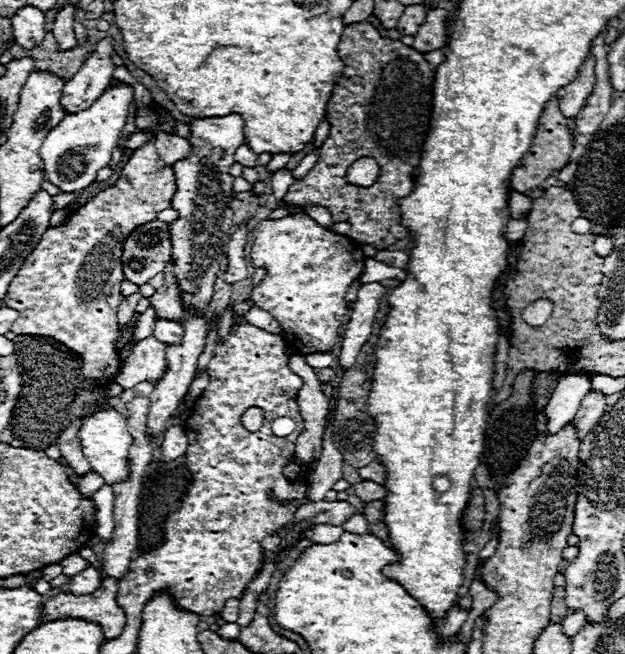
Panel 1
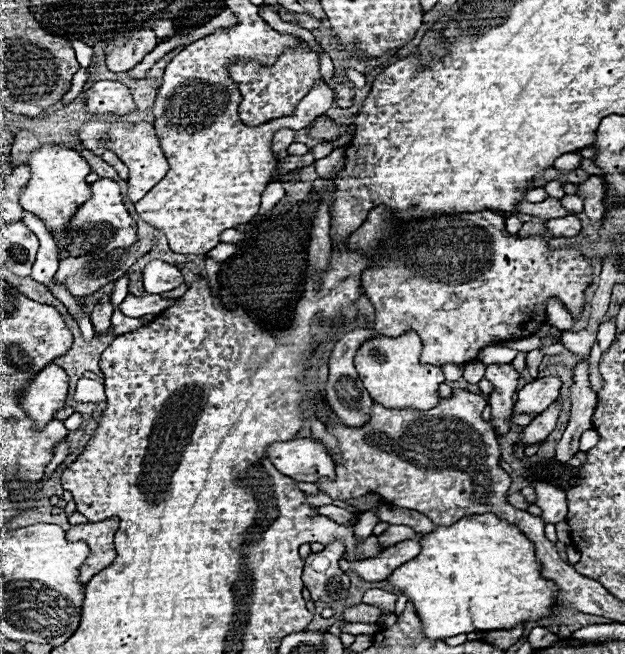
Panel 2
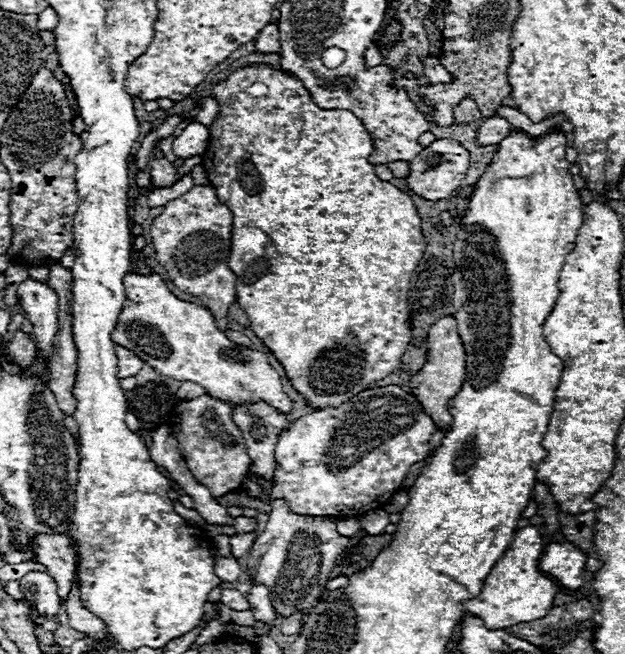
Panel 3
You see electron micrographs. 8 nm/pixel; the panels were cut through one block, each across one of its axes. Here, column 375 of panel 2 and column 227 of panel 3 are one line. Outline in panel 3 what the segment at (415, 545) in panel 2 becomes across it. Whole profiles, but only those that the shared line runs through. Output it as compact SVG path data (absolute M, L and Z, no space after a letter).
M226 556L226 558L216 558L214 564L214 574L222 580L222 582L234 582L240 576L240 564L236 562L236 558Z

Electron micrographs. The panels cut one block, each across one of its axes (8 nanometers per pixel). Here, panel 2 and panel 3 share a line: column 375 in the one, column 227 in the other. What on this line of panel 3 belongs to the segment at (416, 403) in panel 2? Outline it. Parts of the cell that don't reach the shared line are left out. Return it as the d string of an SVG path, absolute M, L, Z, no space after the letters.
M126 274L122 284L126 286L126 302L112 332L116 344L132 350L140 360L164 376L204 386L212 398L234 404L264 398L280 412L290 412L292 402L282 392L280 376L268 364L266 356L230 342L226 334L216 328L210 310L176 298L160 274Z

